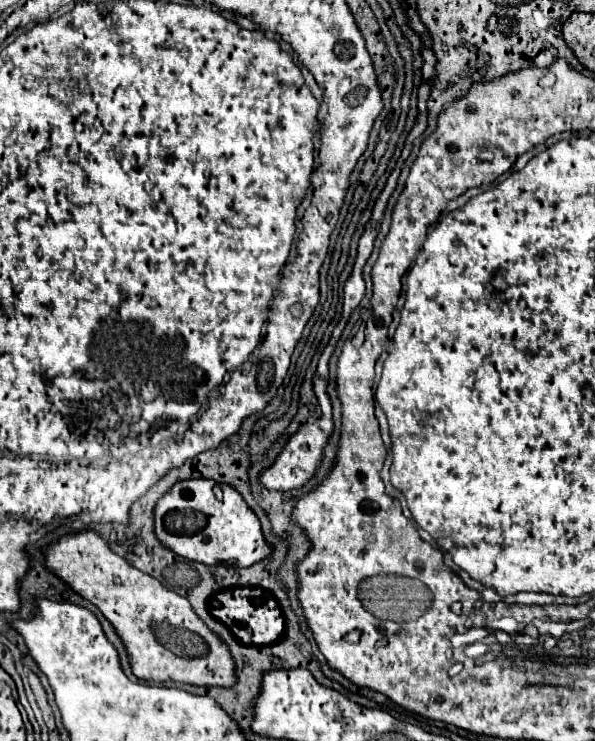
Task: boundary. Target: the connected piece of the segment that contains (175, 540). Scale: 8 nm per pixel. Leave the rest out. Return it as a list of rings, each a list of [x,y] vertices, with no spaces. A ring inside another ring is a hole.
[[[203,478],[175,482],[153,508],[157,540],[181,558],[201,564],[251,566],[269,556],[271,546],[263,538],[261,524],[239,492],[227,484],[219,484],[223,500],[217,500],[213,486],[217,486],[213,480]]]

